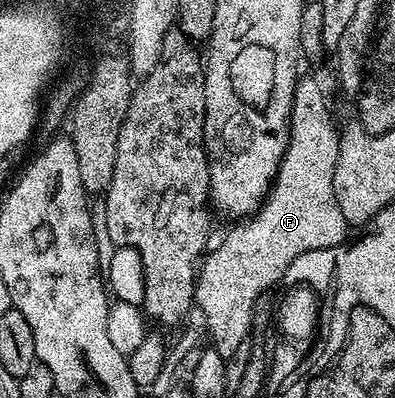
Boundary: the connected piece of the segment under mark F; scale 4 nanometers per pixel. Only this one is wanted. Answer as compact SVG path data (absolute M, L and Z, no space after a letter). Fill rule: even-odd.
M311 77L298 78L289 114L289 144L265 202L251 217L233 225L226 233L225 240L214 251L212 248L200 264L196 283L205 283L205 303L221 303L221 299L213 299L213 291L221 287L221 291L229 295L225 303L237 303L237 307L245 303L245 315L254 315L258 306L257 298L272 283L280 281L281 274L289 271L295 257L315 249L340 248L346 242L347 224L343 209L339 209L339 201L335 201L335 161L339 157L341 141L338 130L329 125L329 111L325 108L325 99L326 92L321 91Z

